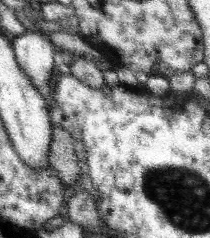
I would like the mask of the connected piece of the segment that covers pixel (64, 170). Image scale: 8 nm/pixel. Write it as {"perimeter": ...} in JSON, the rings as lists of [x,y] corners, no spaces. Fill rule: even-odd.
{"perimeter":[[[53,126],[53,143],[49,153],[49,165],[66,186],[70,186],[72,193],[76,193],[82,188],[75,187],[80,176],[87,174],[87,168],[77,160],[75,153],[75,142],[68,131],[64,131],[62,126]]]}

